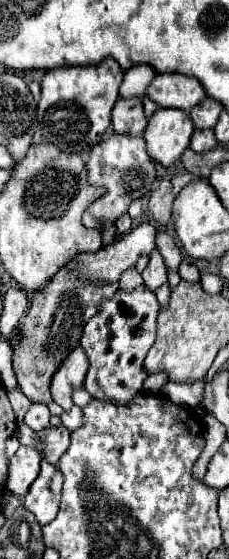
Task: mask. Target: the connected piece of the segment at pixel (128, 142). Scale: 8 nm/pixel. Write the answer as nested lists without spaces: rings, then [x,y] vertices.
[[[115,133],[109,139],[103,139],[99,145],[91,147],[87,159],[87,173],[91,185],[107,187],[107,193],[97,203],[89,205],[89,211],[95,215],[95,219],[101,219],[101,223],[117,221],[127,211],[127,205],[135,197],[145,193],[145,189],[151,189],[151,183],[155,181],[155,165],[147,153],[145,139],[123,137]]]

